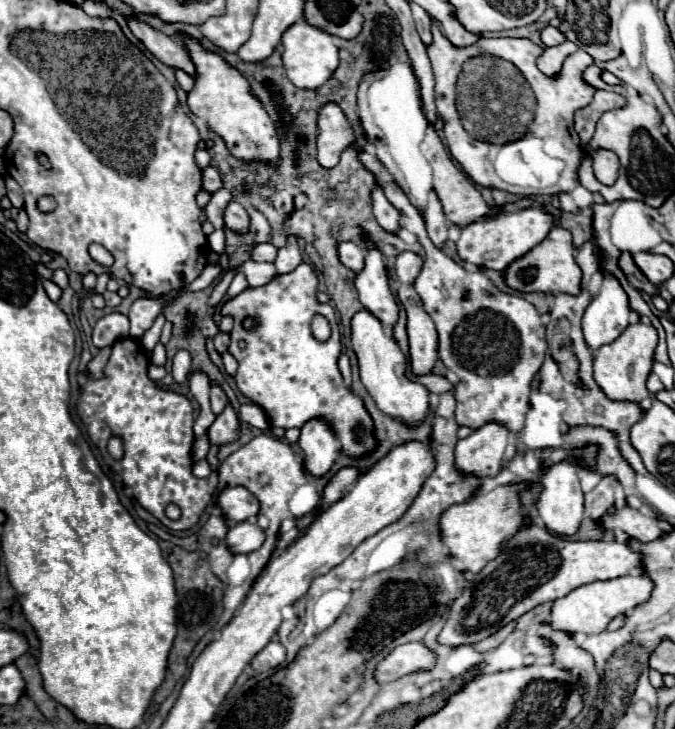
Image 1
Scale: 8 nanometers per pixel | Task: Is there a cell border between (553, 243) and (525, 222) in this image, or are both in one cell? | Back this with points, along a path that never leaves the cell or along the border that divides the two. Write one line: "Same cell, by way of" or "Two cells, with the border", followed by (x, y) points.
Two cells, with the border (503, 273), (512, 262), (515, 262), (515, 259), (522, 258), (532, 248), (538, 246), (548, 236), (550, 228), (556, 224)

